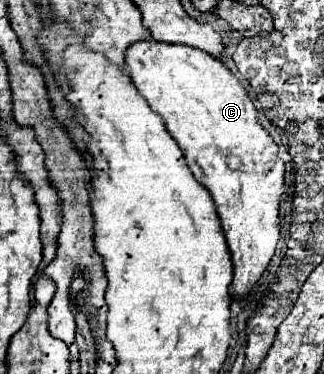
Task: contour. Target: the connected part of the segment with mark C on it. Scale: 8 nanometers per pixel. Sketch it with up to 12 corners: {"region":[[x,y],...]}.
{"region":[[138,41],[126,71],[216,205],[246,297],[284,163],[222,61]]}

